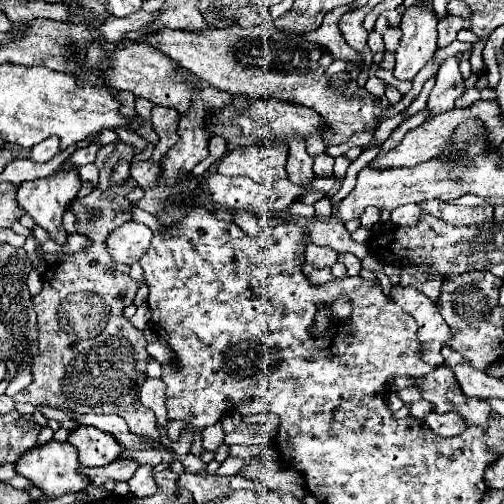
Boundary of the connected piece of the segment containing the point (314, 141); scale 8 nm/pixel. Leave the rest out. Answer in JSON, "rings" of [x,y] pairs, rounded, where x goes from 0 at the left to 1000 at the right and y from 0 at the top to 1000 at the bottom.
{"rings":[[[617,268],[617,272],[609,276],[609,304],[613,304],[617,312],[629,312],[629,308],[637,308],[641,300],[645,300],[641,276],[637,276],[633,268]]]}

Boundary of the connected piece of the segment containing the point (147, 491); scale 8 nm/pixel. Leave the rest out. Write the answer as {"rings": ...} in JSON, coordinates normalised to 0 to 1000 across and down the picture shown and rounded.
{"rings":[[[280,923],[252,958],[256,958],[260,982],[268,982],[268,986],[296,986],[296,982],[312,978],[312,962],[304,954],[304,927],[300,923]]]}

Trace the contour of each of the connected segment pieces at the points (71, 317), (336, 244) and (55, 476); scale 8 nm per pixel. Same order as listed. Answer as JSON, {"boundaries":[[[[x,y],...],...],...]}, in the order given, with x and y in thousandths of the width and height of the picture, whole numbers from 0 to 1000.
{"boundaries":[[[[236,276],[204,288],[188,315],[196,335],[196,371],[173,391],[141,403],[153,431],[153,462],[181,470],[185,482],[173,498],[141,502],[113,526],[145,526],[145,558],[177,558],[177,569],[85,569],[81,581],[65,589],[81,704],[65,720],[65,760],[26,792],[34,800],[54,796],[65,804],[97,804],[153,819],[228,819],[252,835],[260,859],[315,871],[319,863],[304,815],[284,808],[276,796],[276,772],[288,756],[296,708],[288,673],[284,661],[244,629],[244,609],[264,601],[276,565],[256,550],[256,530],[220,514],[208,490],[220,458],[248,438],[260,438],[252,419],[256,399],[248,387],[268,359],[260,355],[244,371],[220,371],[216,355],[224,327],[236,315],[264,319],[264,308],[268,292]]],[[[645,431],[641,438],[625,438],[625,442],[621,435],[613,435],[609,450],[613,450],[613,474],[625,486],[649,486],[665,502],[700,502],[708,514],[724,514],[732,506],[728,486],[700,478],[685,446],[661,438],[657,431]]],[[[101,875],[85,887],[73,887],[73,895],[54,895],[38,915],[34,915],[34,938],[54,946],[69,966],[77,966],[97,990],[121,986],[129,978],[149,978],[165,974],[177,966],[177,950],[161,942],[161,919],[153,911],[153,887],[141,879],[117,879]]]]}

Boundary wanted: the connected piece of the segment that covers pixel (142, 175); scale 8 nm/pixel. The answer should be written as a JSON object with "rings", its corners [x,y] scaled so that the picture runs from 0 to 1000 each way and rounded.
{"rings":[[[290,317],[284,323],[262,323],[258,327],[258,347],[280,367],[284,375],[292,371],[312,371],[312,355],[319,347],[319,331]]]}

